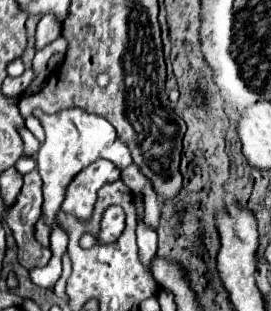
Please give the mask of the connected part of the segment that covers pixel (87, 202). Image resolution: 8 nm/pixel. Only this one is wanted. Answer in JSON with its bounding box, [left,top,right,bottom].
[62,160,120,222]

